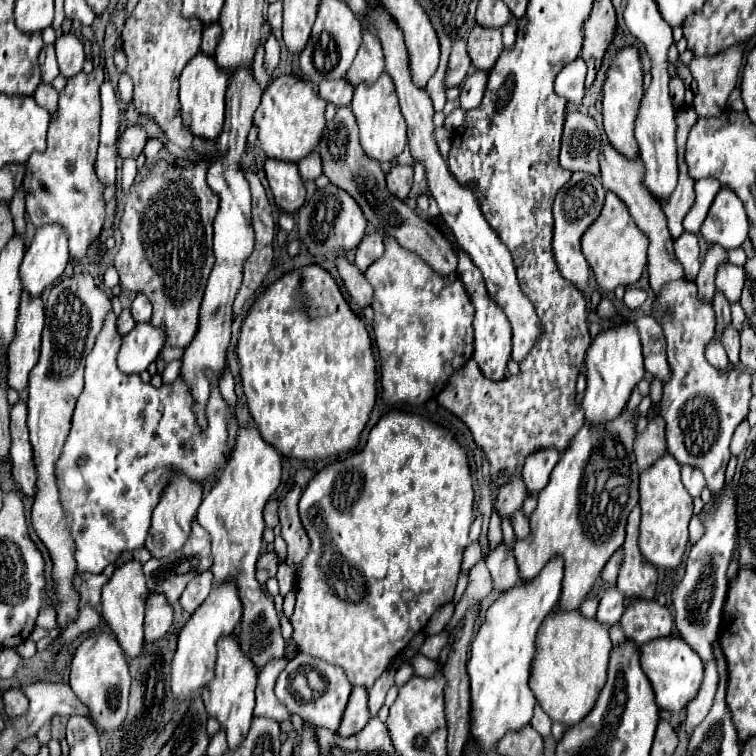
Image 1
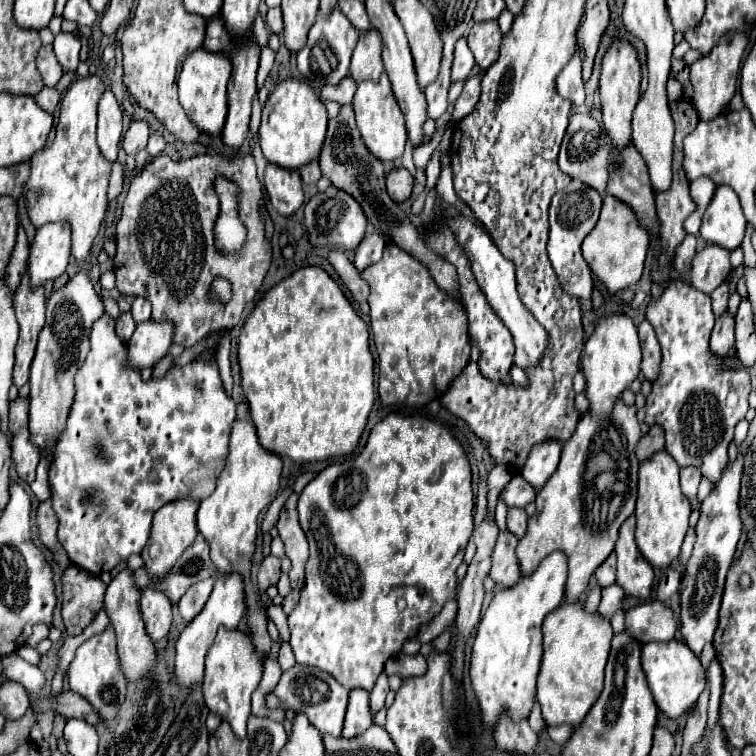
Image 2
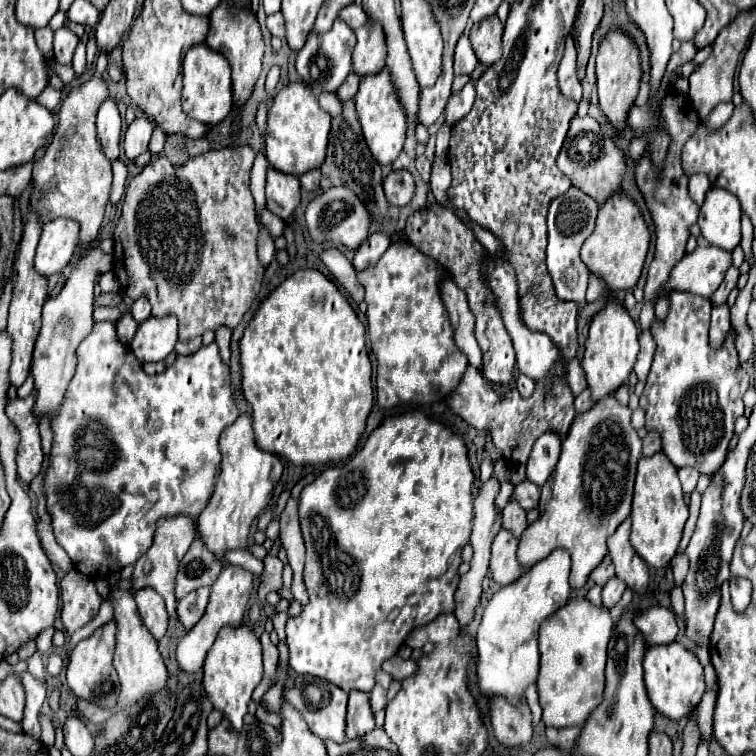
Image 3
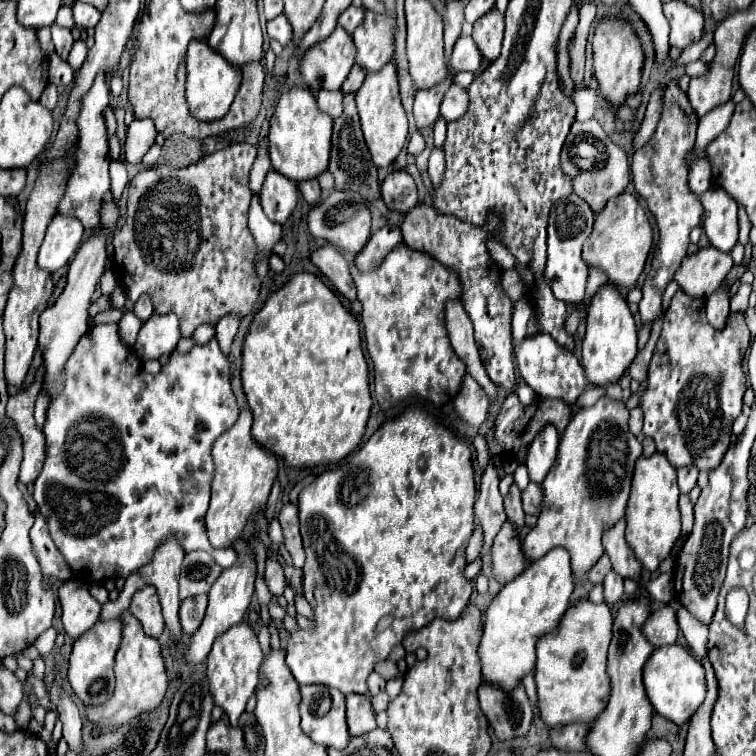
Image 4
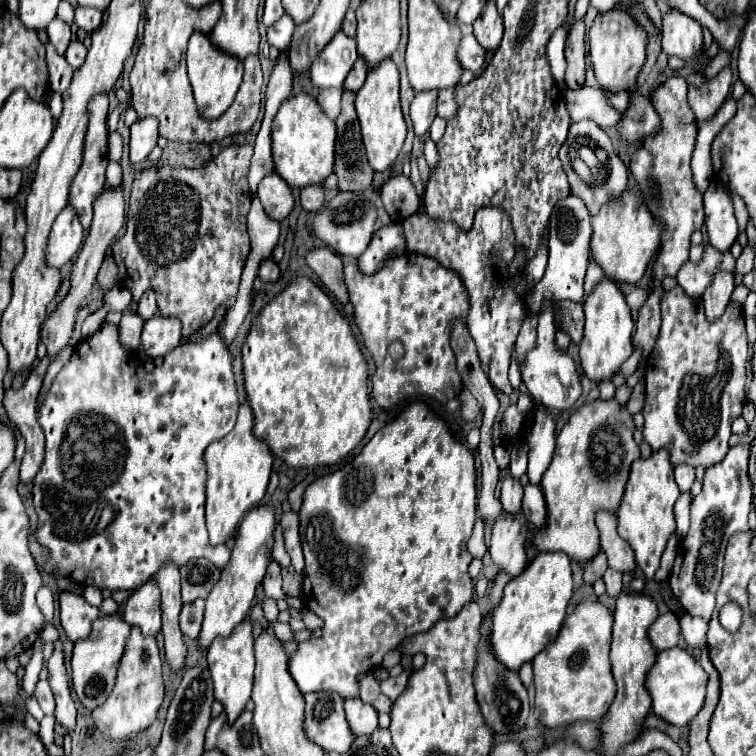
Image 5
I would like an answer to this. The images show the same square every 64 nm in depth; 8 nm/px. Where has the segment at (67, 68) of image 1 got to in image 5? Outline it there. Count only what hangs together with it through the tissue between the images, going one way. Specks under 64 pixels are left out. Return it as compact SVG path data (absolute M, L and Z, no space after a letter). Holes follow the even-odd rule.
M54 18L48 26L46 26L46 32L48 32L48 38L50 42L54 44L56 52L58 54L64 54L66 48L68 48L68 42L70 42L70 26L58 18Z

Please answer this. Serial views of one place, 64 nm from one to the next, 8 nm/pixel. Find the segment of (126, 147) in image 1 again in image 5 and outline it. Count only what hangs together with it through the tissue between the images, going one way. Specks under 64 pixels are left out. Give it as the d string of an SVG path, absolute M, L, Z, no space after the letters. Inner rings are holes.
M144 118L130 126L130 160L134 164L144 162L148 154L154 150L158 142L158 120L156 118Z

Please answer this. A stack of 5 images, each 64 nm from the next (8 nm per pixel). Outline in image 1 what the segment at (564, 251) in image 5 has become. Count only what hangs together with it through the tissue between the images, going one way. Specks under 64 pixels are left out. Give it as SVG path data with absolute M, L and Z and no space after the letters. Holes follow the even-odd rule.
M572 174L568 186L562 188L562 194L556 194L552 212L554 212L554 236L552 236L552 254L558 264L558 270L564 280L574 284L580 292L586 292L588 288L588 276L590 276L590 266L586 258L580 252L580 240L582 234L596 222L600 216L602 204L604 204L604 188L600 178L594 176L584 176L584 174Z

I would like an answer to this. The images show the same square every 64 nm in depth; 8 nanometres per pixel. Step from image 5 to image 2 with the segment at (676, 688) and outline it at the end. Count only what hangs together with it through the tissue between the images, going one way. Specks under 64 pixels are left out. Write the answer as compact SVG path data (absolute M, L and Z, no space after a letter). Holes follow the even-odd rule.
M670 640L668 644L642 646L642 668L658 710L662 710L668 718L680 718L684 712L688 712L706 688L704 668L698 656L684 642Z

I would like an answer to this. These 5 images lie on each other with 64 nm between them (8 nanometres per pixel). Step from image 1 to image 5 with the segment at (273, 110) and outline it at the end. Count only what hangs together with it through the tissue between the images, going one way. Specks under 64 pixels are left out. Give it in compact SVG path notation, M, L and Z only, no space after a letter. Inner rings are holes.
M308 94L290 96L278 110L274 124L272 124L272 158L276 166L276 174L286 180L292 188L306 188L306 186L324 186L326 178L334 172L334 152L336 152L336 124L332 118L324 114L318 102Z

